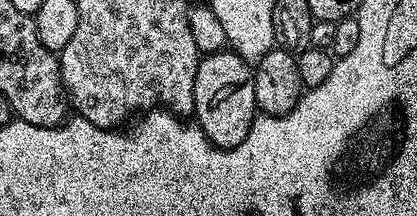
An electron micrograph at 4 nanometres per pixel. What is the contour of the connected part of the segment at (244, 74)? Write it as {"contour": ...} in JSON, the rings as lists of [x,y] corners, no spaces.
{"contour":[[[231,49],[203,54],[196,69],[193,118],[216,146],[240,145],[256,118],[254,67]]]}

